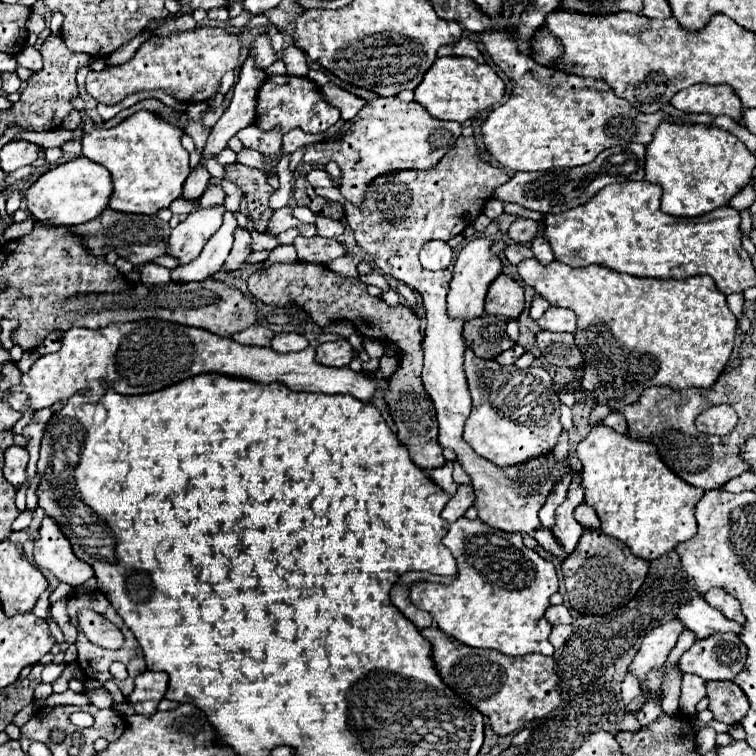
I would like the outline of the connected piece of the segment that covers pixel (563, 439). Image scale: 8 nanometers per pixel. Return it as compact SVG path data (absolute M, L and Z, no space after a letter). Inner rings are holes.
M565 432L559 436L559 442L557 442L555 450L553 450L553 456L559 462L567 462L567 458L569 458L569 442L567 442L567 434Z

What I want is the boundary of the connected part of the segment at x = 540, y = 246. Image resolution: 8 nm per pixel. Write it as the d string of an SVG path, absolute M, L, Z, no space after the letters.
M537 236L533 242L531 242L531 252L533 252L533 256L541 262L541 264L549 264L549 262L553 262L553 252L551 252L551 248L549 248L549 242L543 238L543 236Z

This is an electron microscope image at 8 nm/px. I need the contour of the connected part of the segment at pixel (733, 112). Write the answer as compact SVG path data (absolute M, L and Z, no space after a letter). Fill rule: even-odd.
M709 84L689 86L683 92L677 92L677 96L673 96L673 106L687 114L711 114L711 116L725 114L735 122L741 122L741 118L743 118L741 100L725 84L721 84L721 86L709 86Z

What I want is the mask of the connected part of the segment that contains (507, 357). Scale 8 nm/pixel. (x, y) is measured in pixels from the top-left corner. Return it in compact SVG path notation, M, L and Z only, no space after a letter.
M515 344L513 348L509 348L509 350L505 350L501 356L497 356L495 360L499 362L499 364L503 364L503 366L511 366L511 364L515 364L515 360L523 354L525 350L523 350L523 346L519 346L519 344Z

